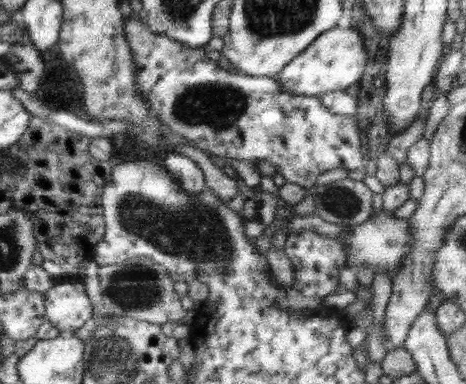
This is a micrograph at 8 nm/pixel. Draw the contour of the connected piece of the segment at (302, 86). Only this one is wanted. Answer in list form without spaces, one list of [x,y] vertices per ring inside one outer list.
[[[339,27],[320,34],[312,44],[296,55],[282,68],[281,88],[290,93],[319,97],[333,91],[345,91],[355,82],[359,82],[368,64],[368,52],[364,47],[364,37],[356,27]]]

